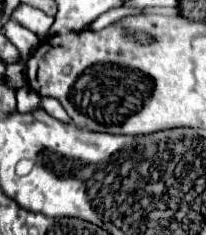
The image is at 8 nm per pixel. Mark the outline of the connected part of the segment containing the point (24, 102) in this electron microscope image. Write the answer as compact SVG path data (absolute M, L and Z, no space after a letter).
M23 85L19 91L17 91L17 109L21 113L29 113L29 111L35 111L41 107L41 101L39 101L39 95L33 93L33 89L29 85Z

